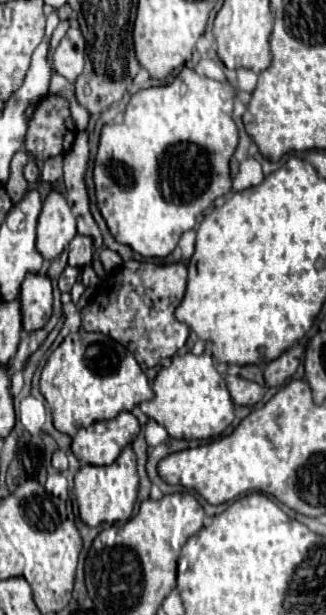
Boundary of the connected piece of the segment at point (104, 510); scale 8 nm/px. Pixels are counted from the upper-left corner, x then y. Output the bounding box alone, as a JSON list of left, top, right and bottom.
[74,445,138,527]

